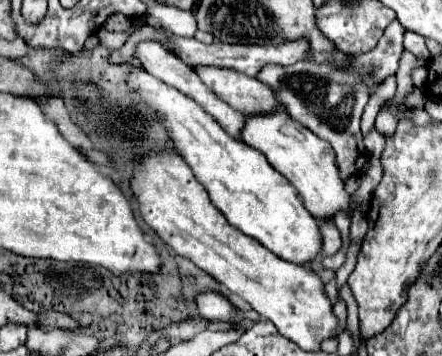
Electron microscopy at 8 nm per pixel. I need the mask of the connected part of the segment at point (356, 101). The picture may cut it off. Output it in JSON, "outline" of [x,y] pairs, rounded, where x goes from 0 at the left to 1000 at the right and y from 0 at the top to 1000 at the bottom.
{"outline":[[[889,59],[867,98],[867,115],[848,126],[848,138],[812,154],[790,154],[776,188],[758,188],[749,177],[708,177],[676,171],[672,183],[636,188],[636,183],[600,183],[581,211],[586,228],[609,233],[613,250],[627,250],[631,284],[645,284],[645,301],[663,334],[699,357],[726,390],[744,396],[762,430],[762,463],[771,497],[790,503],[812,492],[830,458],[830,424],[821,413],[817,385],[817,317],[839,267],[844,239],[867,233],[876,216],[894,211],[903,194],[903,166],[912,154],[912,93],[903,59]]]}

